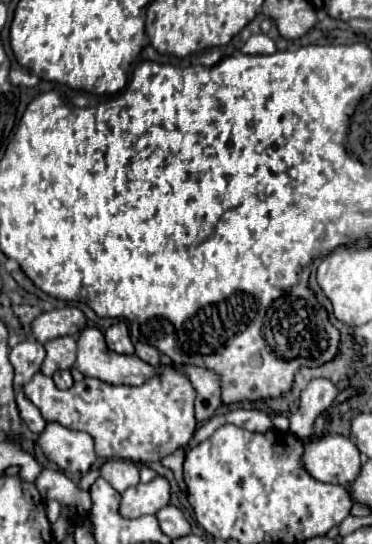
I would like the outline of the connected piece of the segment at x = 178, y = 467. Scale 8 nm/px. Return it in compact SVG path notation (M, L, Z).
M179 448L177 452L173 452L171 456L167 456L167 458L163 458L161 460L161 464L165 466L165 468L169 468L173 474L175 474L175 480L179 482L179 486L181 486L181 490L185 490L185 484L183 484L183 458L185 458L185 450L183 448Z

